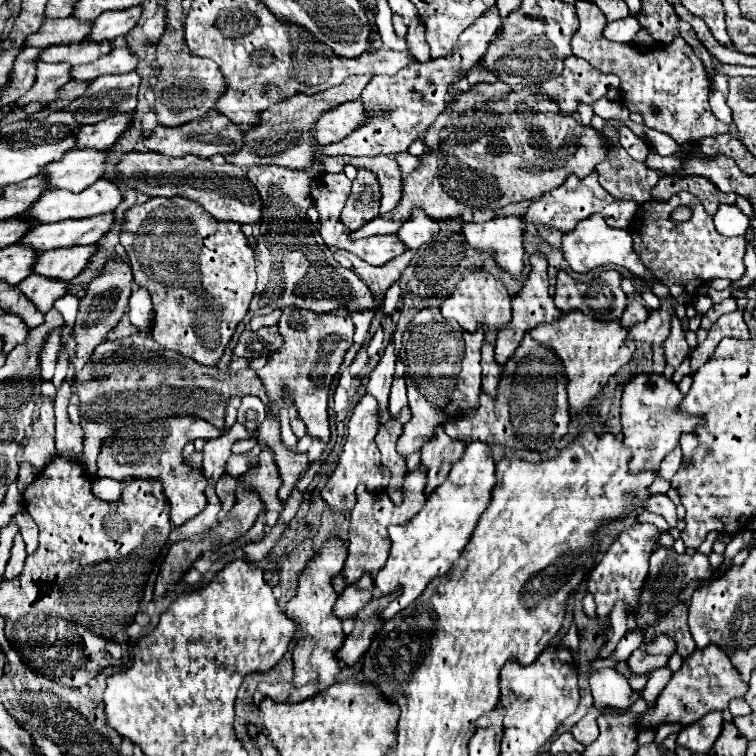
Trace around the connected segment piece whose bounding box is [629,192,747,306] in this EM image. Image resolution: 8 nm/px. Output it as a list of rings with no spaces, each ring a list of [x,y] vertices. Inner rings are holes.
[[[679,192],[667,202],[649,200],[641,204],[629,224],[629,232],[633,236],[635,252],[641,256],[643,264],[653,270],[653,278],[667,284],[671,288],[671,294],[685,306],[691,302],[703,282],[707,284],[715,278],[727,278],[731,282],[737,282],[745,274],[745,236],[721,236],[713,226],[713,216],[707,214],[699,200],[695,200],[695,196],[691,196],[689,192]],[[679,204],[689,204],[693,208],[693,216],[683,224],[671,222],[671,212]]]

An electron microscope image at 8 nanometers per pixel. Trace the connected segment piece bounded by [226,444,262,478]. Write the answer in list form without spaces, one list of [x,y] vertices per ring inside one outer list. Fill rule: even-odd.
[[[256,444],[252,450],[245,454],[232,454],[226,464],[226,473],[234,478],[238,478],[248,470],[249,459],[258,456],[261,450],[261,447]]]

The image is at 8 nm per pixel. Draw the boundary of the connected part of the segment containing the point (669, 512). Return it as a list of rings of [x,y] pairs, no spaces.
[[[651,494],[651,496],[647,498],[647,510],[661,514],[661,516],[669,522],[669,526],[677,526],[675,504],[673,504],[665,494]]]

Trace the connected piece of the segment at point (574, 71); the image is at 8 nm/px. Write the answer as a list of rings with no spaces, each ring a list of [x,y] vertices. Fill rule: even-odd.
[[[569,56],[565,58],[563,74],[539,84],[535,92],[557,102],[563,116],[575,116],[579,104],[593,106],[593,102],[605,96],[609,88],[619,88],[619,78],[601,74],[583,58]]]

